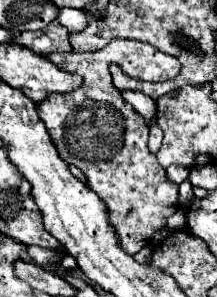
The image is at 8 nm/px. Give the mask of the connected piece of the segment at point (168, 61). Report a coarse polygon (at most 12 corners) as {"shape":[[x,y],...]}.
{"shape":[[138,40],[46,58],[82,76],[38,114],[136,254],[178,186],[108,66],[164,82],[180,62]]}

